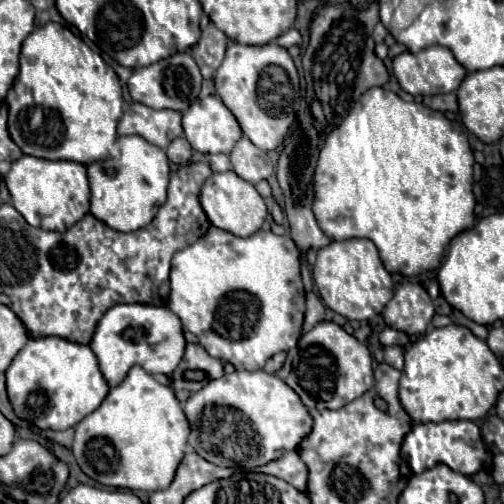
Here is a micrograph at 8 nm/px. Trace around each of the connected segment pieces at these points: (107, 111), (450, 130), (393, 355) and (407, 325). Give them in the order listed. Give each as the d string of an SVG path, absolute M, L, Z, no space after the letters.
M48 22L28 34L22 42L19 74L5 98L8 106L8 132L22 154L44 160L74 160L80 164L116 160L120 148L116 144L116 126L122 116L122 88L116 72L92 52L82 38L72 34L66 26Z
M370 88L350 107L342 124L326 136L326 142L318 154L314 170L312 210L316 222L320 224L324 234L330 236L332 240L348 240L354 236L368 238L376 244L384 268L390 274L400 272L404 276L416 276L426 270L438 268L450 240L456 234L474 226L476 205L472 178L474 163L466 134L462 132L460 126L450 122L442 112L434 112L424 104L406 102L394 92L386 92L382 88Z
M386 346L384 348L384 362L394 366L396 370L404 368L404 352L400 346Z
M404 282L384 308L384 322L410 336L422 334L434 316L434 304L420 284Z

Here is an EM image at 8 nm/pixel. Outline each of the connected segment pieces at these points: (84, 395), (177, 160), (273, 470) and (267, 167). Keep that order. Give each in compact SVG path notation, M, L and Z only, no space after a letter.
M46 336L30 338L28 344L16 354L6 370L6 390L18 418L40 430L68 430L100 406L108 394L108 384L90 346Z
M182 136L180 138L176 138L176 140L172 140L172 144L166 148L166 154L168 154L168 158L170 158L170 162L174 162L174 164L188 164L190 162L190 158L192 158L192 146L188 144L188 140L184 140Z
M286 452L280 460L274 460L272 464L264 464L264 474L272 474L276 478L286 480L296 490L306 492L306 480L308 480L308 468L298 456L298 452Z
M242 136L230 152L230 162L234 166L234 172L250 184L258 184L274 172L274 166L266 152L256 148L246 136Z

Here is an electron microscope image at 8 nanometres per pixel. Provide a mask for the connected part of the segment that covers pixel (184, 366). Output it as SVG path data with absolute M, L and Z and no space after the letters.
M188 344L186 352L182 356L182 362L178 364L178 368L172 374L174 380L174 390L182 388L182 390L190 390L190 392L198 392L200 388L204 388L210 380L220 378L224 374L222 362L212 358L202 346L198 344Z

